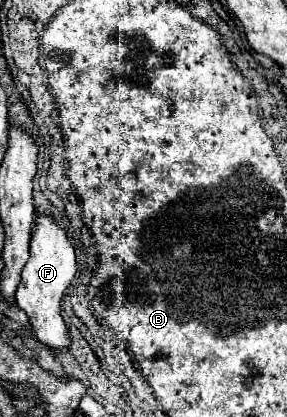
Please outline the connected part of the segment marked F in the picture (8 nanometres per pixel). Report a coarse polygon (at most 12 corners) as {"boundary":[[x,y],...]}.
{"boundary":[[36,213],[16,305],[38,341],[68,349],[60,301],[74,247]]}

